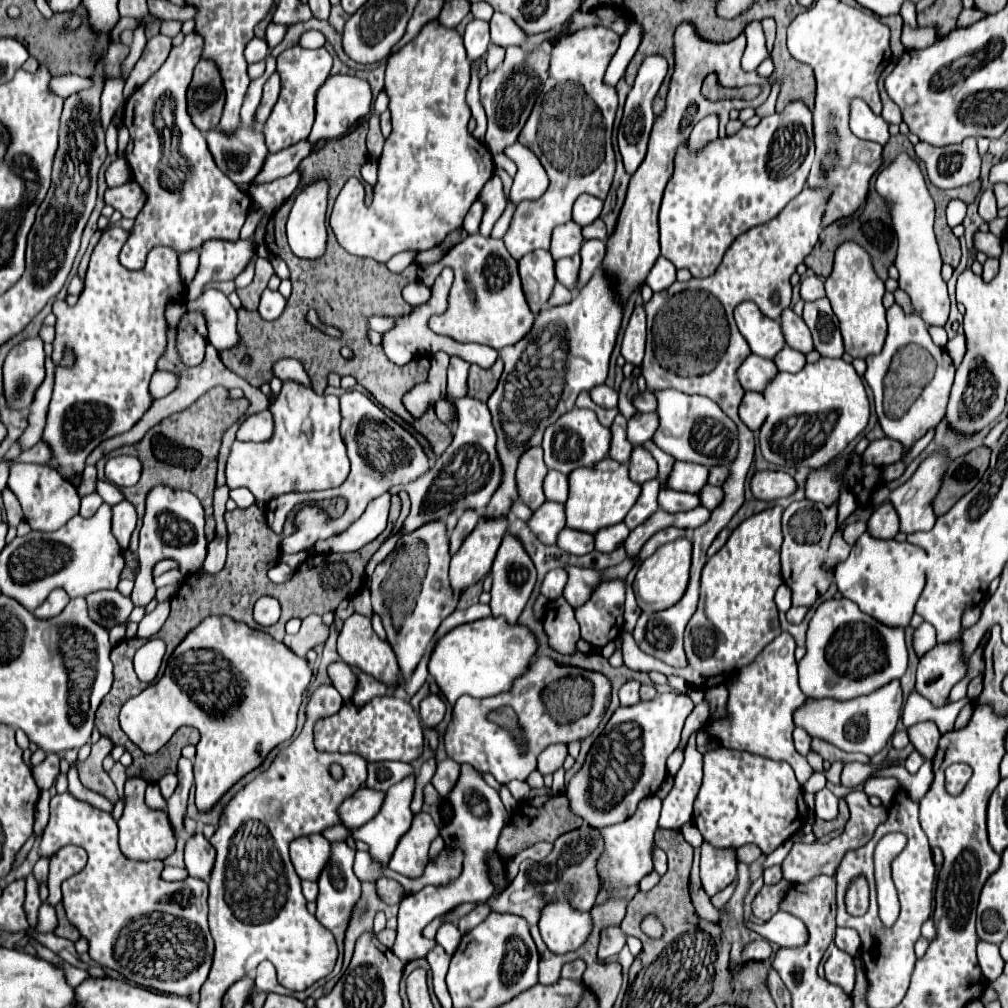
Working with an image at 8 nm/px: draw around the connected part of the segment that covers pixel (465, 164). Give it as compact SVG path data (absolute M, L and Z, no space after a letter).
M429 22L423 26L423 30L419 32L417 38L413 38L409 44L405 44L397 54L389 56L387 58L387 70L385 70L385 94L389 96L389 112L391 112L391 134L385 138L385 144L383 144L383 152L379 156L379 172L377 172L377 184L373 186L373 202L371 206L367 208L367 216L365 216L365 244L341 244L349 254L353 256L361 256L361 258L373 258L377 262L387 262L391 256L399 254L399 252L405 252L405 250L413 250L413 252L425 252L425 250L431 250L435 246L439 246L449 232L453 232L455 228L461 228L463 224L463 218L467 214L467 210L471 208L471 204L479 198L479 192L481 188L485 186L485 182L493 176L493 170L495 170L495 164L493 164L493 158L491 158L491 152L485 148L483 142L475 140L469 130L467 130L467 122L471 118L471 112L469 112L469 106L465 104L465 92L467 92L467 86L469 86L469 80L471 80L471 62L467 60L465 56L465 46L463 46L463 38L453 30L453 28L443 28L443 26L437 26L437 22Z

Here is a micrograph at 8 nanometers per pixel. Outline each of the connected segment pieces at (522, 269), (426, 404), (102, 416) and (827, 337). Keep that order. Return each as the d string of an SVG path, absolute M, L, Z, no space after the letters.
M535 250L519 260L519 278L523 294L533 314L549 300L555 286L555 260L549 250Z
M446 353L434 354L431 359L429 376L425 382L413 386L403 396L403 406L413 418L421 418L431 406L435 406L441 398L445 398L449 356Z
M109 226L103 234L99 244L95 246L87 270L87 282L83 288L83 296L75 306L69 306L65 300L55 300L53 314L57 314L55 324L55 339L53 341L53 360L61 362L63 352L67 348L73 350L75 362L69 368L57 366L55 370L55 386L53 398L49 402L47 412L47 426L43 432L43 442L51 448L51 460L47 466L59 470L63 478L67 476L73 482L75 476L81 476L85 468L87 454L103 440L113 438L117 434L127 432L133 428L139 418L151 408L153 398L149 394L149 376L157 368L157 360L165 352L165 328L167 322L163 318L165 306L171 300L183 300L183 280L177 272L177 252L171 248L153 248L147 256L147 262L141 270L127 270L119 262L119 250L127 240L127 230Z
M827 298L805 302L803 320L809 326L813 342L815 342L815 350L821 356L829 356L829 358L843 356L843 340L839 334L837 318L835 318Z

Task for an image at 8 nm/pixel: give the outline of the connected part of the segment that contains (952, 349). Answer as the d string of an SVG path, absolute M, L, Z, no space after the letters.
M958 334L949 340L949 344L945 346L945 350L951 354L951 360L955 366L959 366L959 362L963 360L966 352L966 339L963 334Z

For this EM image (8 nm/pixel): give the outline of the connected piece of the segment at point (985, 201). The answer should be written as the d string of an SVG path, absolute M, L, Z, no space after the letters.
M987 188L987 190L982 192L978 213L983 216L985 222L989 222L989 220L993 220L997 216L997 206L993 206L993 190L991 188Z

